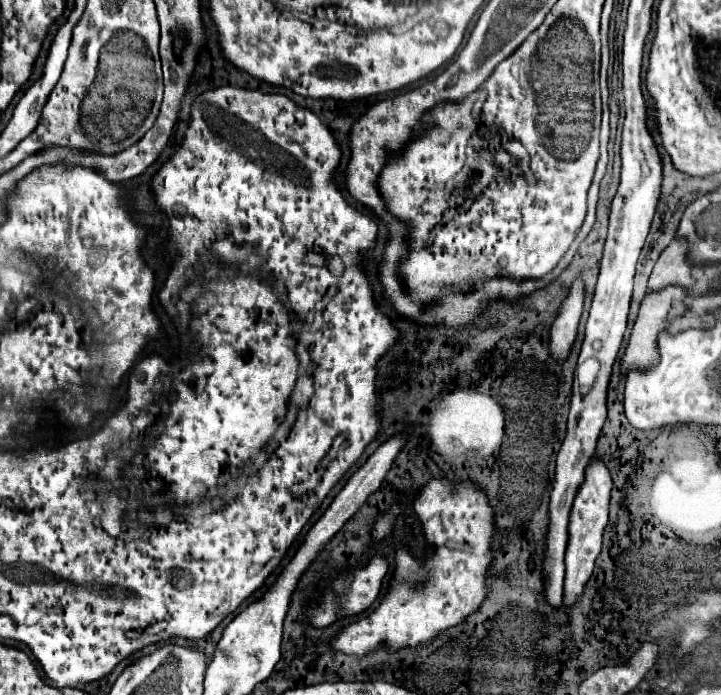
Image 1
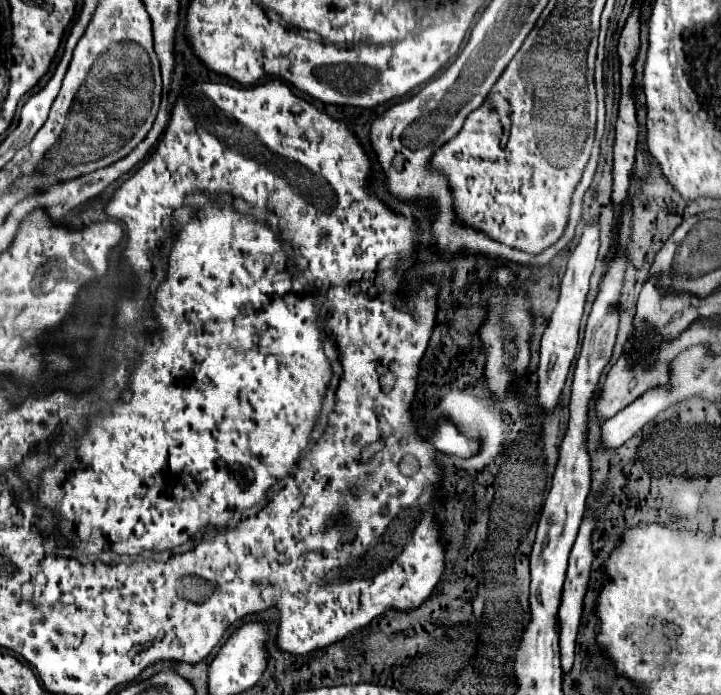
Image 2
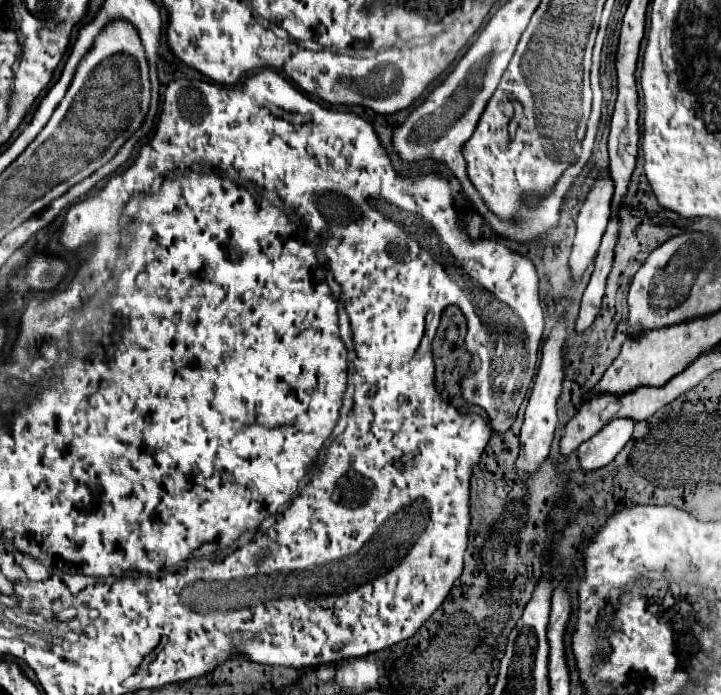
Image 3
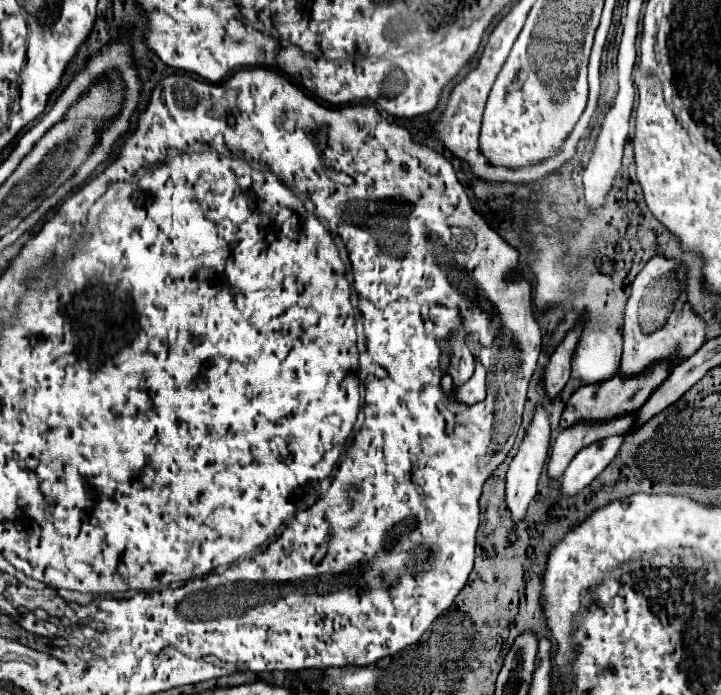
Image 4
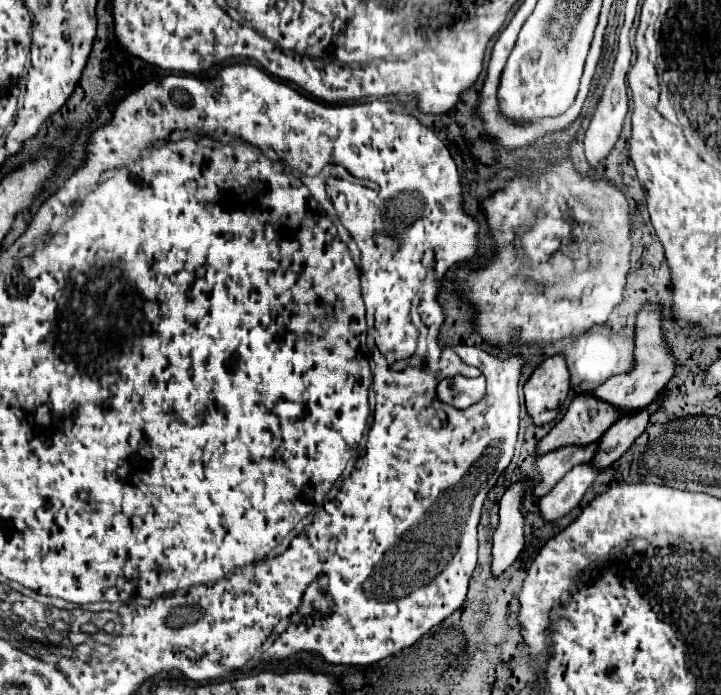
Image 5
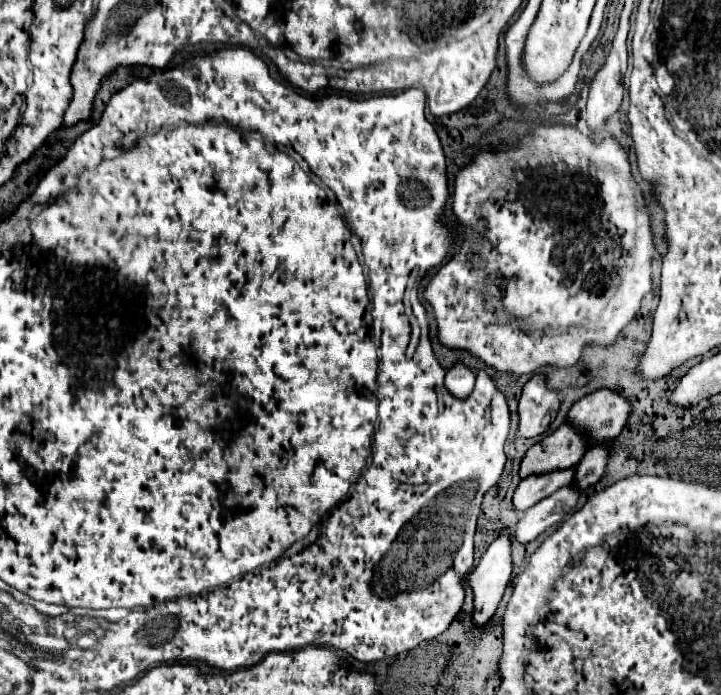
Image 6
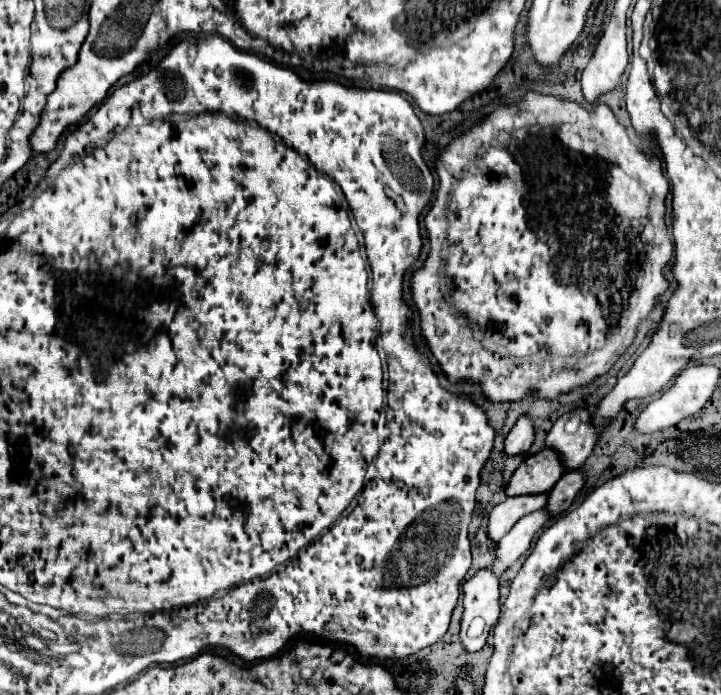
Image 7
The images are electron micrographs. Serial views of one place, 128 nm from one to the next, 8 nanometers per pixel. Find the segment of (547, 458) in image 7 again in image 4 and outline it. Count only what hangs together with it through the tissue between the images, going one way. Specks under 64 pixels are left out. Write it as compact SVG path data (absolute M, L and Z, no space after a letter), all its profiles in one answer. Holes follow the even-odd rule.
M658 364L656 368L644 372L644 376L634 376L630 380L622 376L614 376L600 384L582 386L566 402L560 426L570 428L572 424L580 420L610 420L612 416L624 416L624 412L636 412L636 408L640 408L648 400L648 396L666 380L668 374L670 374L670 368L666 364Z

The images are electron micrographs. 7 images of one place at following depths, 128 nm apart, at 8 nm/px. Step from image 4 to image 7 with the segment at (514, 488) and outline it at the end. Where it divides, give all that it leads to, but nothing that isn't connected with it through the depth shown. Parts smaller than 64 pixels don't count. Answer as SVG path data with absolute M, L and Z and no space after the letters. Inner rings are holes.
M480 570L472 580L464 582L464 614L460 622L460 642L466 652L478 652L488 638L488 630L500 614L498 576Z

